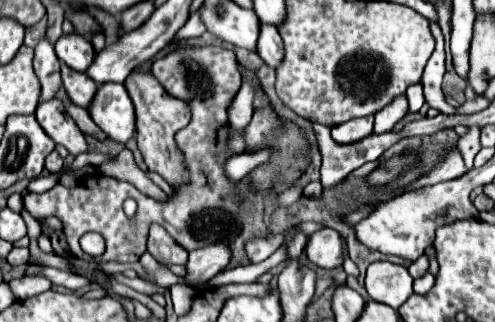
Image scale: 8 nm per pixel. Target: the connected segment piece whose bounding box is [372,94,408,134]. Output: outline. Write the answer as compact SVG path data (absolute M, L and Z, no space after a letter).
M404 94L396 96L396 100L392 100L388 106L384 106L384 108L376 114L376 124L374 124L372 134L382 134L382 132L392 130L394 124L404 118L406 110L408 110L408 100L406 100L406 96L404 96Z

